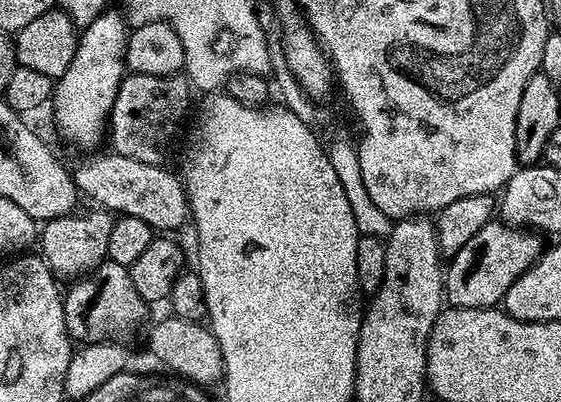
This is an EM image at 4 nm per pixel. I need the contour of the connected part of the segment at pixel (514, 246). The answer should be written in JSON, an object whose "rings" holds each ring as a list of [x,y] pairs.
{"rings":[[[493,219],[465,247],[450,258],[445,269],[445,297],[457,309],[490,309],[498,306],[503,297],[517,283],[519,276],[539,257],[540,234],[535,231],[520,231],[502,220]]]}

